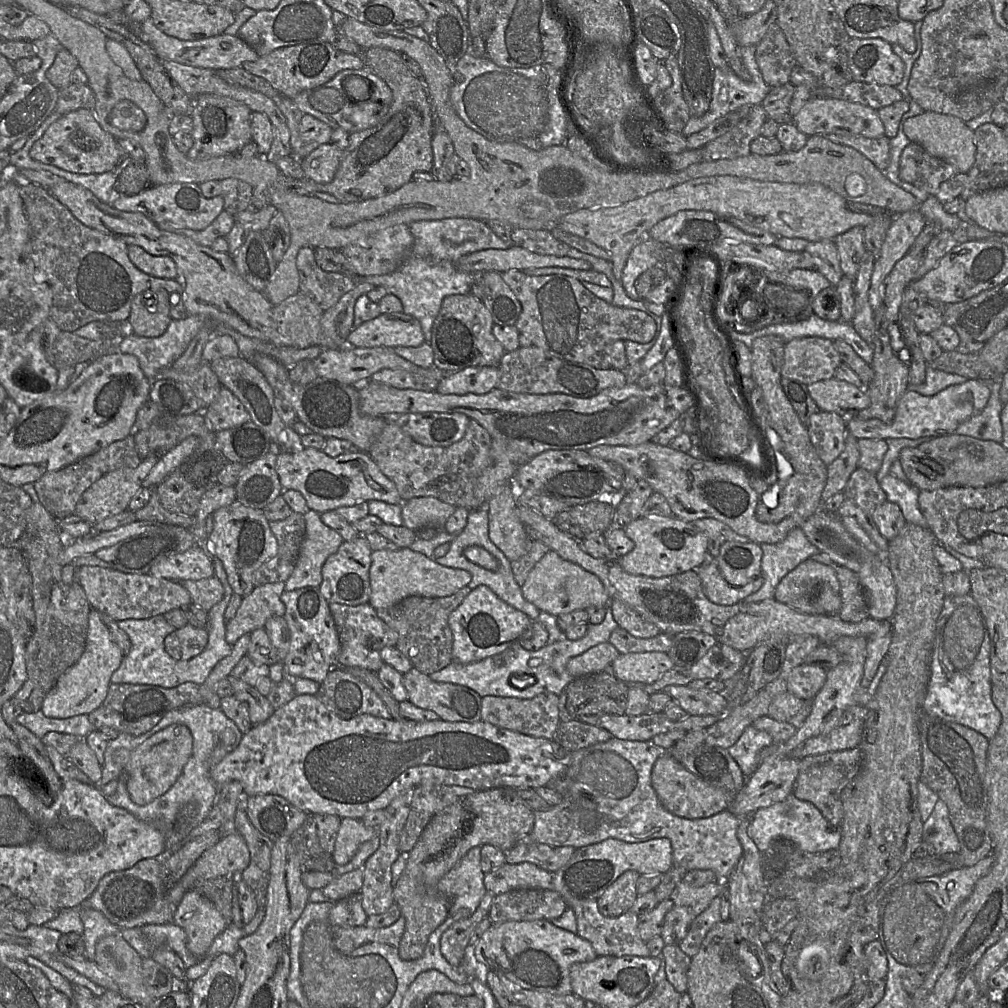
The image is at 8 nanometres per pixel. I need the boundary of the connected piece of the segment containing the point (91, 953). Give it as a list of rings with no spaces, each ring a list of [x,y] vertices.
[[[81,905],[77,908],[84,924],[85,957],[94,961],[97,942],[106,936],[121,935],[122,929],[112,924],[101,912],[95,909]]]

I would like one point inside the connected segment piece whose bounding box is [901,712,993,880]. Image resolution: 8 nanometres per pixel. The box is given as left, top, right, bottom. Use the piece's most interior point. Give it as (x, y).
(954, 757)

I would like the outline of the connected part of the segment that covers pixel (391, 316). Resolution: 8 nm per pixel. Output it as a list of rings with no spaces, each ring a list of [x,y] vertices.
[[[386,313],[362,323],[346,338],[347,346],[417,347],[424,343],[420,322],[406,313]]]

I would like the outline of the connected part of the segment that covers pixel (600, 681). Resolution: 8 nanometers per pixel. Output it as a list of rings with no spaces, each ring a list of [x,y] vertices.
[[[609,670],[574,678],[565,689],[565,708],[574,719],[585,715],[623,715],[628,688]]]

